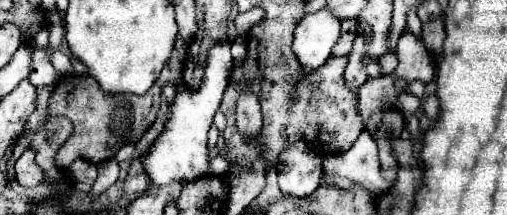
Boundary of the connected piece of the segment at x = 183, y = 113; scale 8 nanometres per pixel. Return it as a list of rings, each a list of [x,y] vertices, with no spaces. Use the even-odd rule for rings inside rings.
[[[226,42],[226,46],[214,46],[214,50],[210,50],[210,60],[206,62],[206,72],[202,78],[202,86],[198,90],[188,90],[188,88],[180,88],[176,94],[176,100],[172,104],[172,116],[166,122],[164,132],[158,136],[158,146],[154,146],[154,150],[150,150],[150,158],[146,158],[144,166],[150,174],[150,180],[154,182],[154,186],[166,186],[170,182],[180,182],[180,184],[188,184],[194,182],[202,176],[208,176],[208,130],[212,126],[212,118],[214,112],[220,106],[222,94],[230,82],[230,72],[234,68],[232,62],[232,54],[230,54],[230,44]]]

